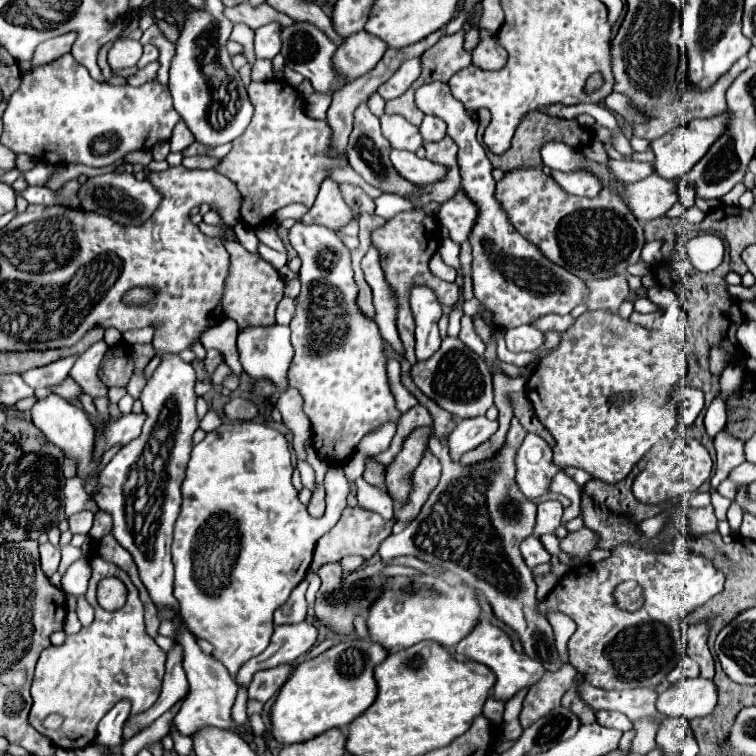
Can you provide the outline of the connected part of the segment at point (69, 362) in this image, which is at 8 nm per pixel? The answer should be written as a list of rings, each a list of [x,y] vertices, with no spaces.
[[[68,356],[68,358],[60,358],[52,364],[46,364],[42,368],[34,368],[34,370],[28,370],[22,374],[24,382],[28,382],[32,388],[46,388],[46,386],[52,386],[56,382],[62,382],[62,378],[68,376],[70,368],[74,366],[78,356]]]

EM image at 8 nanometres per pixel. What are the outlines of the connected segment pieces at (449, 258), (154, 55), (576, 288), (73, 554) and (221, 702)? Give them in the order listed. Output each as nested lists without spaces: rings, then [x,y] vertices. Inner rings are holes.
[[[442,238],[442,244],[440,244],[440,256],[446,264],[454,266],[456,270],[460,270],[460,260],[458,260],[458,252],[460,252],[460,246],[456,242],[452,242],[450,238]]]
[[[146,44],[146,46],[144,46],[144,54],[142,54],[140,62],[138,62],[138,68],[144,68],[144,66],[148,66],[150,62],[158,60],[158,56],[160,56],[158,48],[156,48],[154,44]]]
[[[428,82],[416,90],[416,106],[424,114],[442,118],[448,124],[448,134],[458,144],[458,162],[462,172],[462,188],[478,206],[478,220],[472,228],[472,282],[474,296],[492,314],[492,324],[502,330],[510,330],[522,324],[530,324],[546,314],[570,314],[588,296],[588,286],[578,276],[556,266],[536,246],[524,240],[506,220],[504,210],[494,200],[494,178],[492,164],[486,158],[484,148],[476,140],[478,124],[470,118],[462,102],[458,102],[450,86],[444,82]]]
[[[64,546],[64,548],[60,548],[60,550],[62,550],[62,562],[60,562],[58,572],[60,572],[60,576],[64,576],[64,572],[68,570],[68,566],[74,564],[76,560],[84,558],[84,554],[82,554],[80,550],[76,550],[74,546]]]
[[[184,632],[184,634],[176,636],[176,640],[184,646],[184,670],[186,670],[188,682],[190,682],[190,692],[188,692],[186,702],[182,704],[182,710],[174,718],[174,728],[182,736],[190,736],[200,726],[232,728],[240,736],[248,734],[250,730],[246,726],[242,726],[242,724],[236,724],[234,718],[232,718],[232,706],[234,706],[234,700],[236,700],[236,694],[238,694],[238,684],[232,678],[228,678],[228,672],[224,670],[224,666],[220,662],[206,656],[198,648],[196,636],[192,636],[190,632]]]

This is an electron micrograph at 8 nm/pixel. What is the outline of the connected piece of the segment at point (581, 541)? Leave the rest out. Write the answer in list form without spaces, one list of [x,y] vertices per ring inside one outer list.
[[[588,528],[572,532],[560,540],[560,548],[578,560],[584,560],[586,554],[594,548],[594,534]]]

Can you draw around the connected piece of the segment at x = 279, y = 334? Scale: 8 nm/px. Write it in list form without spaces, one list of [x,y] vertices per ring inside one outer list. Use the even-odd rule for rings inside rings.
[[[256,326],[242,330],[238,334],[238,354],[246,374],[256,380],[270,380],[276,386],[276,392],[268,396],[274,404],[286,390],[288,390],[288,368],[292,362],[292,344],[290,344],[290,328],[288,326]]]

